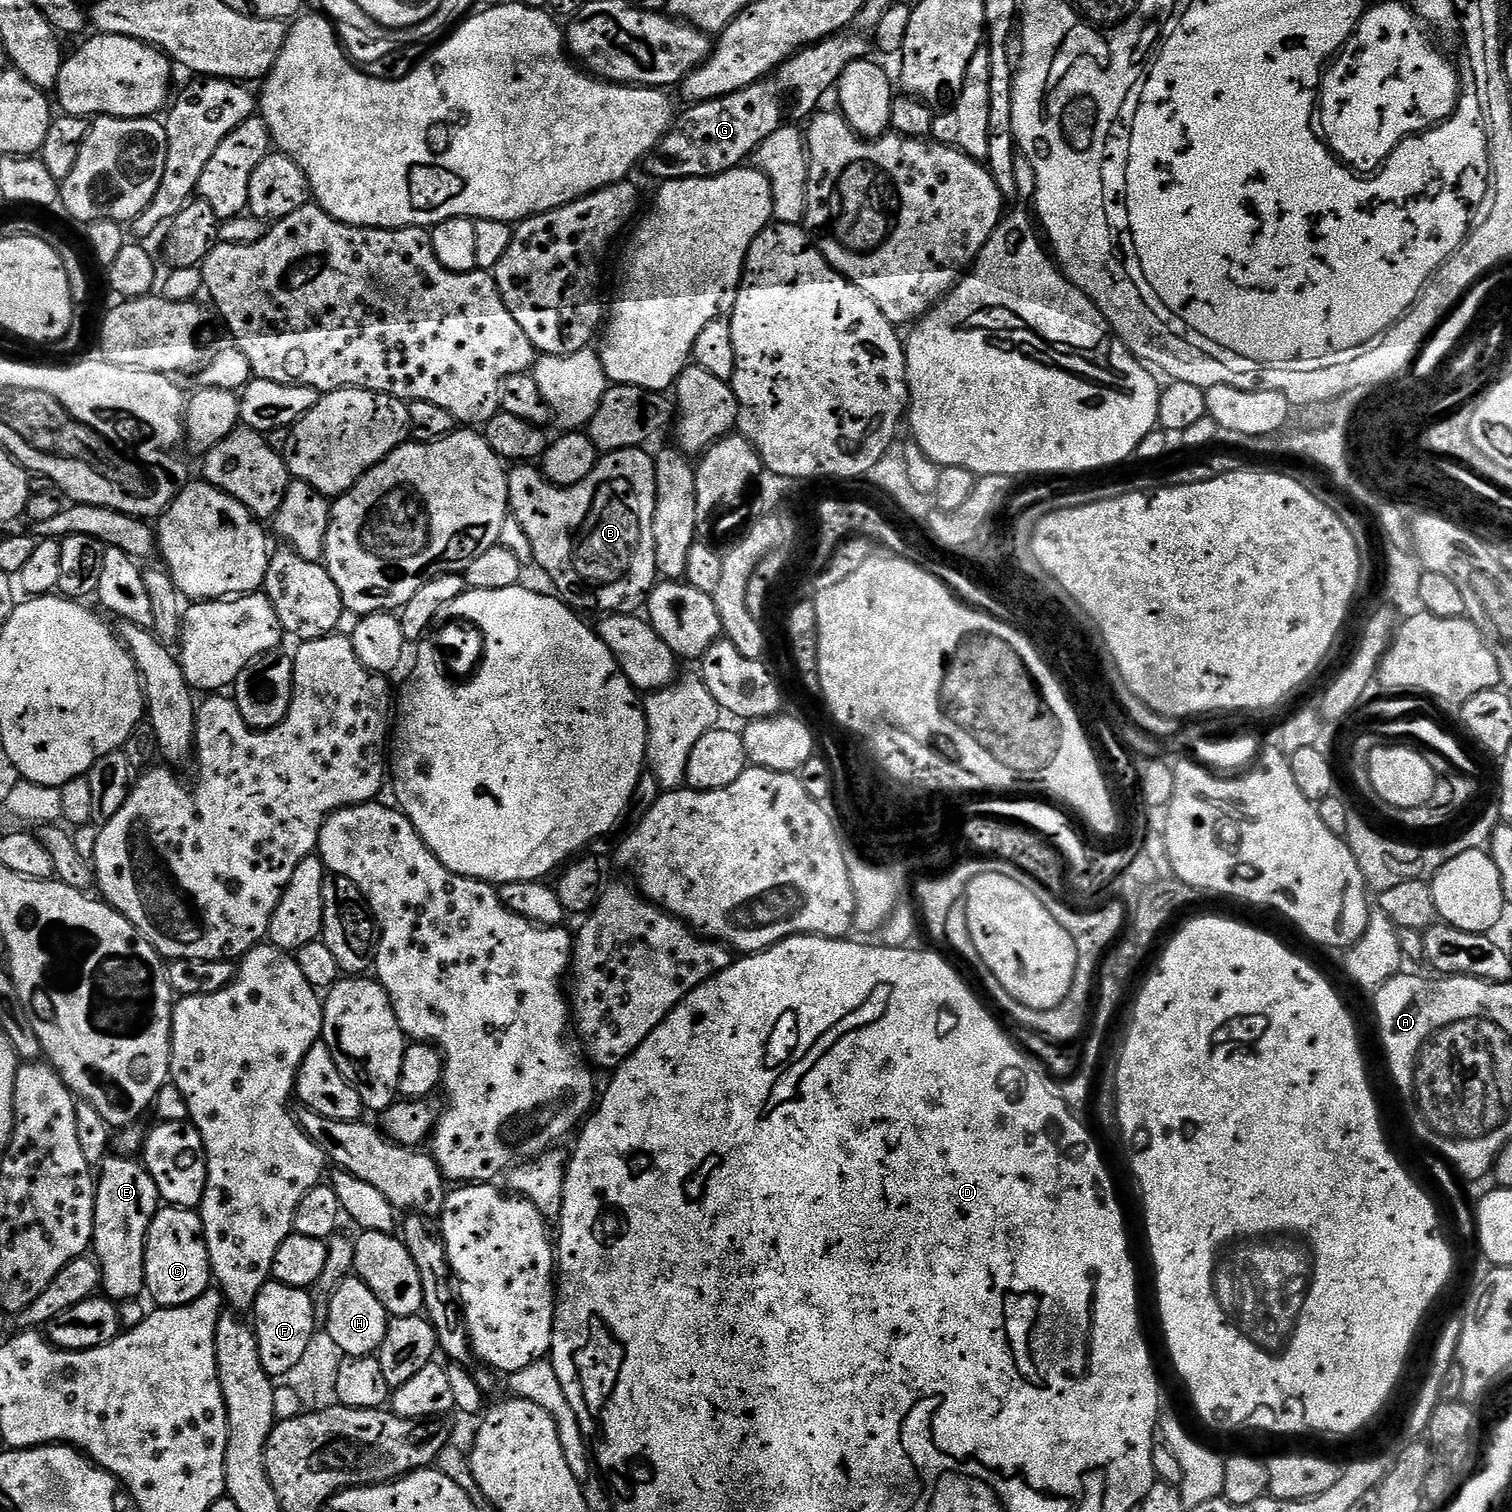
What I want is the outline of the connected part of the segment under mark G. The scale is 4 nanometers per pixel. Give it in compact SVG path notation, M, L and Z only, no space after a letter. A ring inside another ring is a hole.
M845 30L817 44L801 48L796 55L784 61L779 73L781 85L769 82L752 84L729 96L693 103L685 112L683 109L660 145L644 157L642 168L656 182L663 182L717 176L741 167L747 161L744 159L747 156L749 159L756 147L770 138L770 134L777 132L785 121L807 121L821 107L820 99L839 85L850 62L867 60L873 55L873 41L863 35L867 36L860 30ZM784 116L788 120L784 120Z

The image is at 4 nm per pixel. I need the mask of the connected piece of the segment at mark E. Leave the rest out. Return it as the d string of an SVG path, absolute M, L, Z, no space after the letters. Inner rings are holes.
M112 1154L99 1165L91 1251L94 1253L96 1265L100 1267L100 1286L103 1295L109 1300L113 1302L135 1300L145 1295L146 1238L152 1219L156 1217L161 1207L162 1201L158 1194L158 1186L139 1159L128 1159Z

